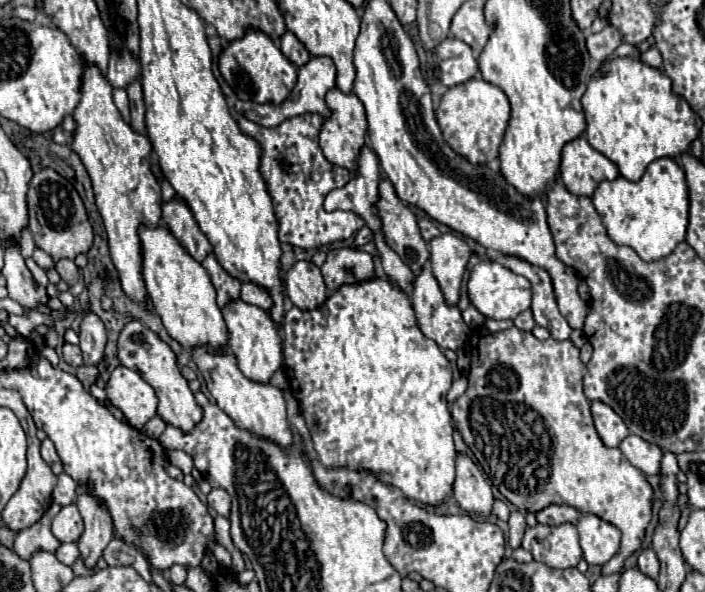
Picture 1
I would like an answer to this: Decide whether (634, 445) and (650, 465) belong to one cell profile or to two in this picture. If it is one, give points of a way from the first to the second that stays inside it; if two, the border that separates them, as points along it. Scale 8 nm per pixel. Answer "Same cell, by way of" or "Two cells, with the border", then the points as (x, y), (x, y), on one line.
Same cell, by way of (643, 462)

